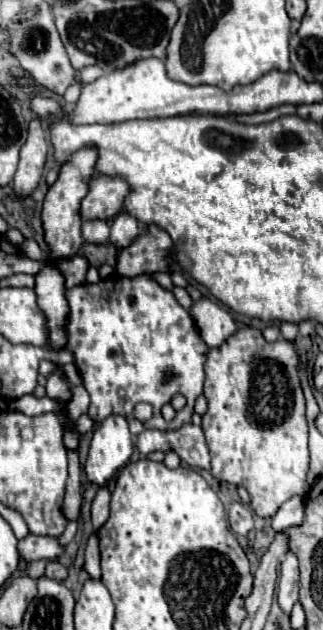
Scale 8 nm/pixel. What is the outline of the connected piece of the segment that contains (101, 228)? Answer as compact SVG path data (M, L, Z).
M85 220L83 222L83 240L85 242L107 242L109 240L109 224L105 220Z

